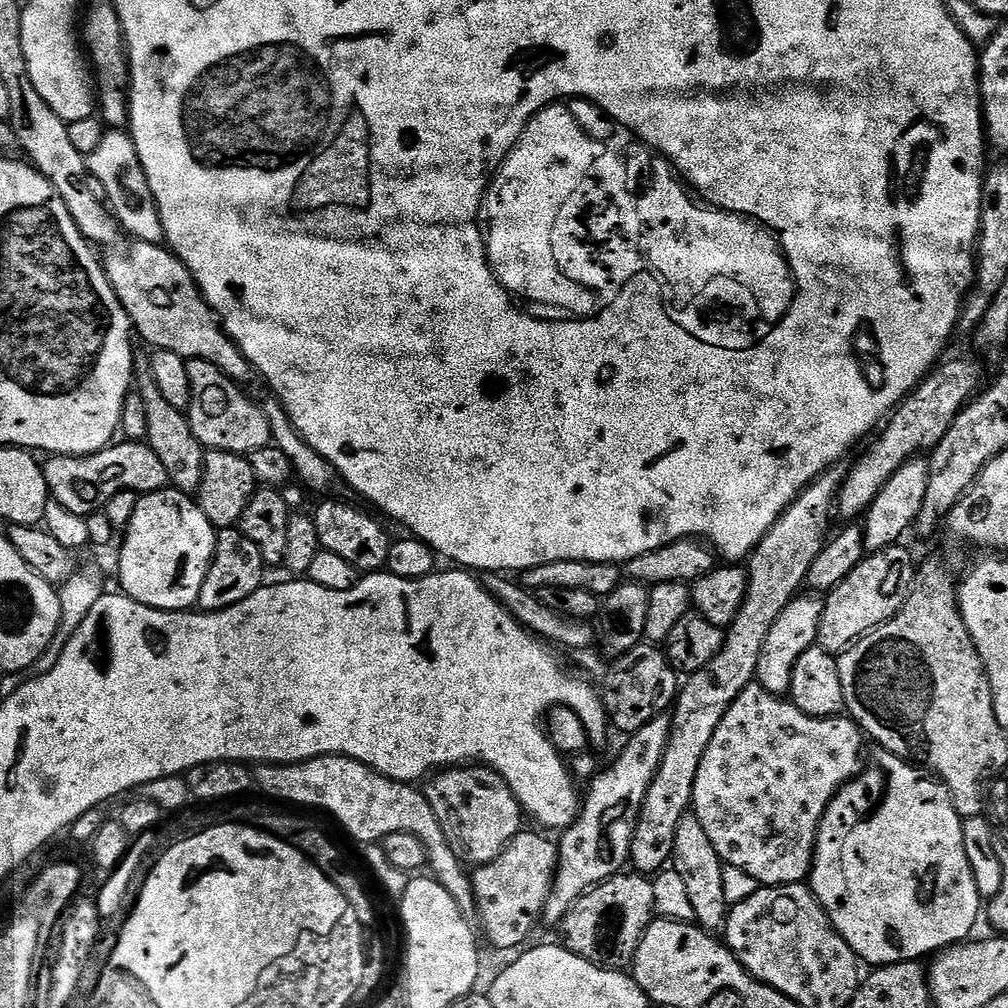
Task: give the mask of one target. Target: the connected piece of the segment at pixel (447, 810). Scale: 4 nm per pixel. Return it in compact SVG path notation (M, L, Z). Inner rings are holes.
M446 768L437 771L423 785L422 791L454 854L465 865L479 866L494 862L494 858L498 858L498 854L502 854L502 850L506 850L508 843L522 830L522 809L518 798L514 798L508 783L493 768Z

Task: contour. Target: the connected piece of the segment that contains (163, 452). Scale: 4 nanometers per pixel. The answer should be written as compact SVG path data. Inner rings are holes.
M147 355L135 357L134 380L138 385L138 395L146 402L146 415L149 422L146 443L154 450L154 454L158 454L162 466L166 466L169 485L179 492L199 493L206 449L200 445L198 438L194 438L194 430L190 430L187 415L181 409L170 406L170 402L166 402L166 398L162 398L162 390L158 390L158 386L154 382L152 366Z

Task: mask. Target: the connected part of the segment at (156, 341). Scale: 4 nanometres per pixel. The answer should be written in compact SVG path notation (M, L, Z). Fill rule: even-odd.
M136 240L133 245L129 252L113 251L109 255L113 256L109 260L105 259L103 266L114 294L132 321L135 335L153 344L153 349L173 352L183 360L205 360L218 366L218 370L222 370L222 374L229 376L239 388L244 389L249 398L260 407L262 414L266 414L266 422L270 422L272 431L272 444L282 450L286 458L290 458L295 479L301 480L312 492L331 493L328 491L338 484L334 466L330 466L330 462L326 462L318 450L311 448L301 438L286 410L280 405L280 399L262 386L260 373L244 357L240 347L229 338L220 323L220 317L204 301L200 287L188 267L167 247L147 244L141 240Z

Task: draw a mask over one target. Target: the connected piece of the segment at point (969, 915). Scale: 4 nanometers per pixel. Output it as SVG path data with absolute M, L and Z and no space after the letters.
M876 750L876 753L871 753L870 759L867 761L866 767L863 772L860 773L856 779L852 780L848 784L844 785L840 789L840 792L832 801L830 806L826 810L826 814L822 818L820 823L820 829L816 835L816 851L812 853L812 871L810 873L810 887L812 893L818 898L818 902L826 910L826 914L830 918L830 922L838 930L838 934L842 934L842 938L846 938L846 942L856 951L856 955L860 957L861 961L868 966L883 966L886 964L897 964L898 962L906 962L907 960L918 960L923 961L924 956L931 957L933 954L939 954L944 951L945 948L950 948L954 944L967 941L969 937L973 935L972 931L976 928L976 919L981 919L982 916L982 898L978 894L978 886L974 882L974 870L970 866L970 858L966 858L966 846L962 842L962 830L964 829L964 820L957 814L956 807L952 804L952 795L948 793L947 788L944 787L943 783L939 779L933 778L931 775L922 774L921 769L917 765L903 760L902 757L896 756L892 752L885 752L883 750Z

